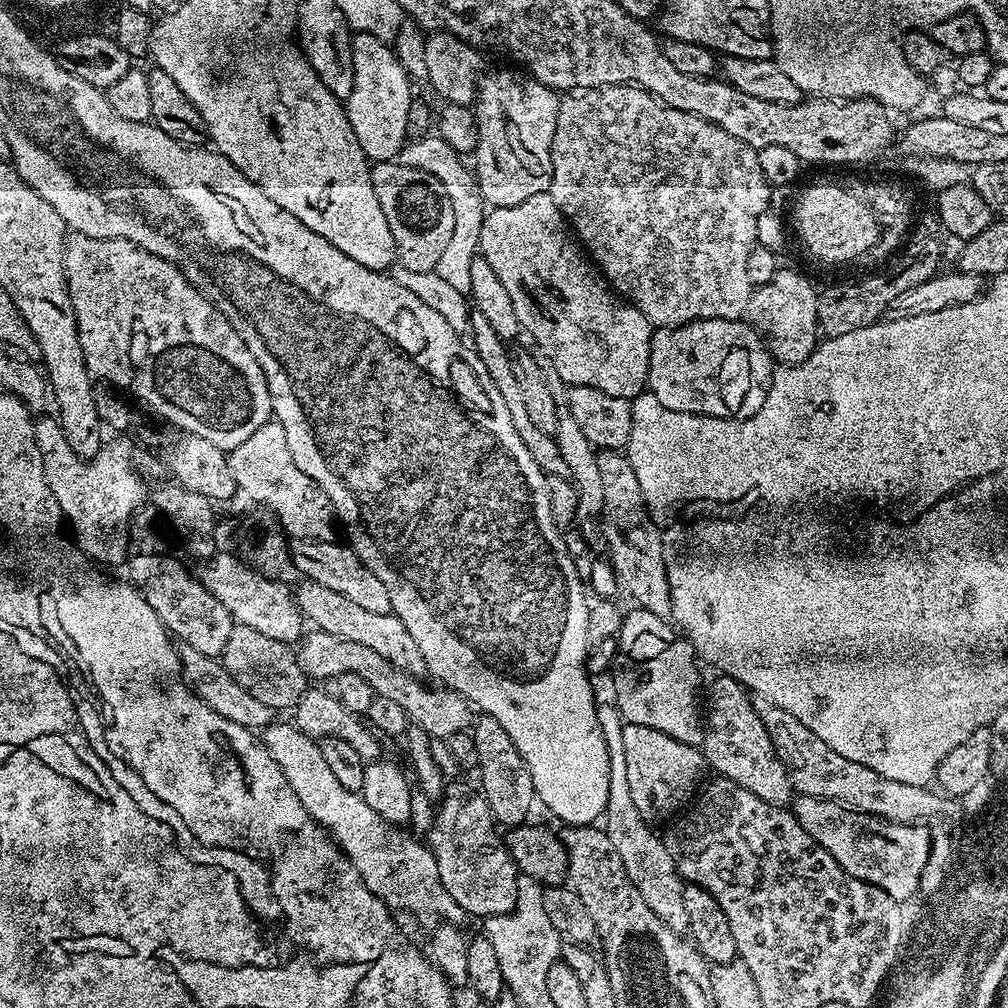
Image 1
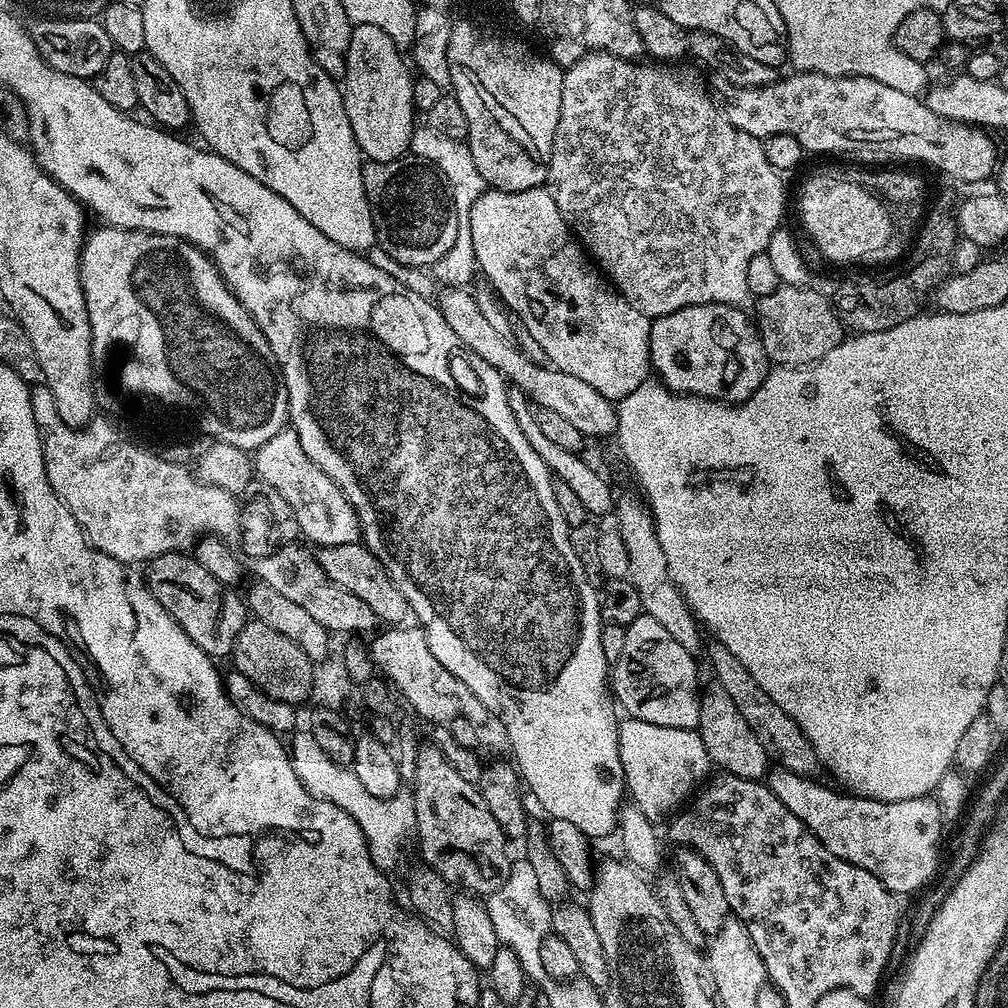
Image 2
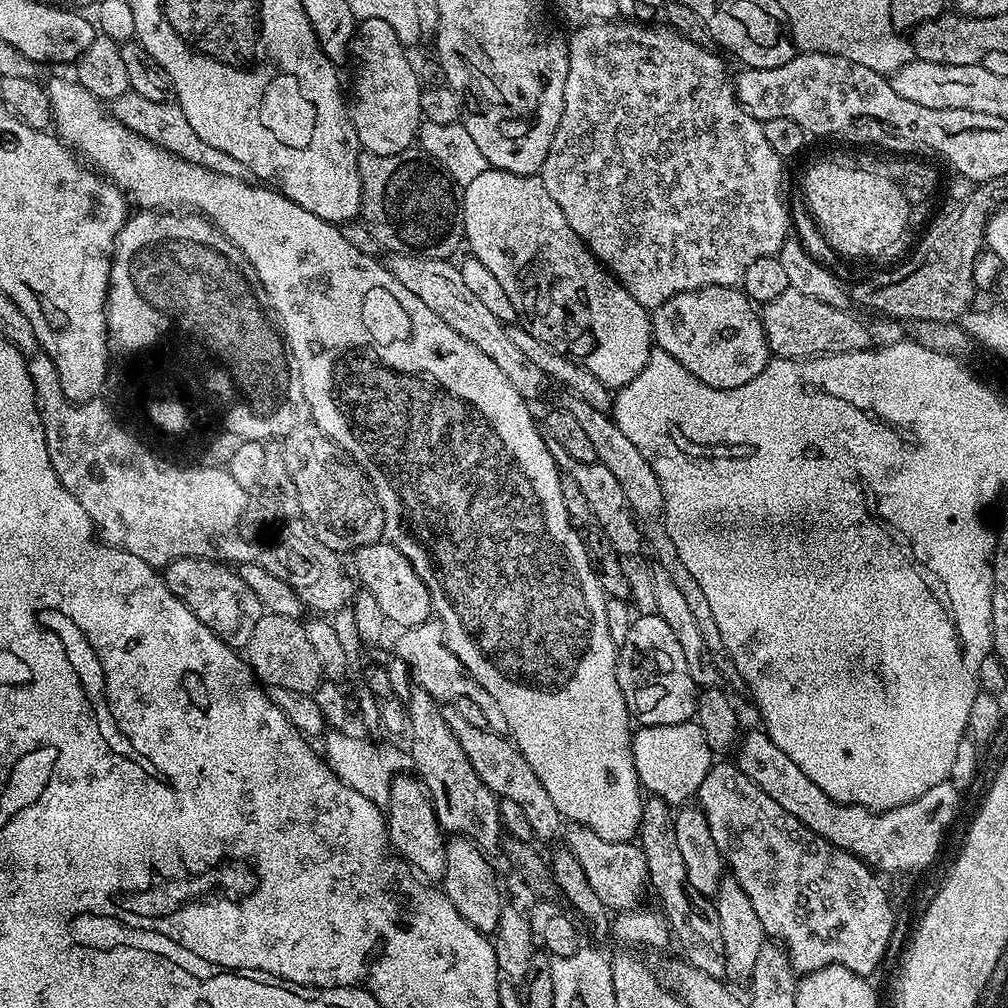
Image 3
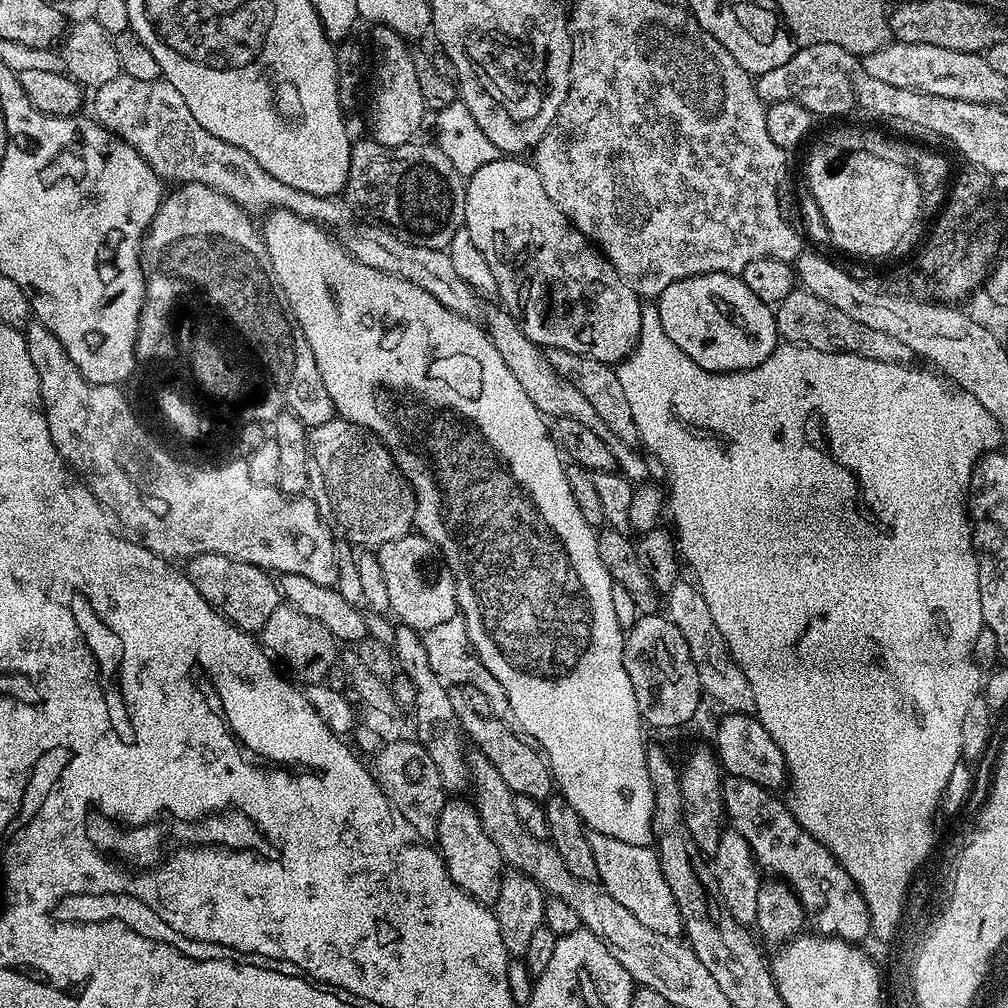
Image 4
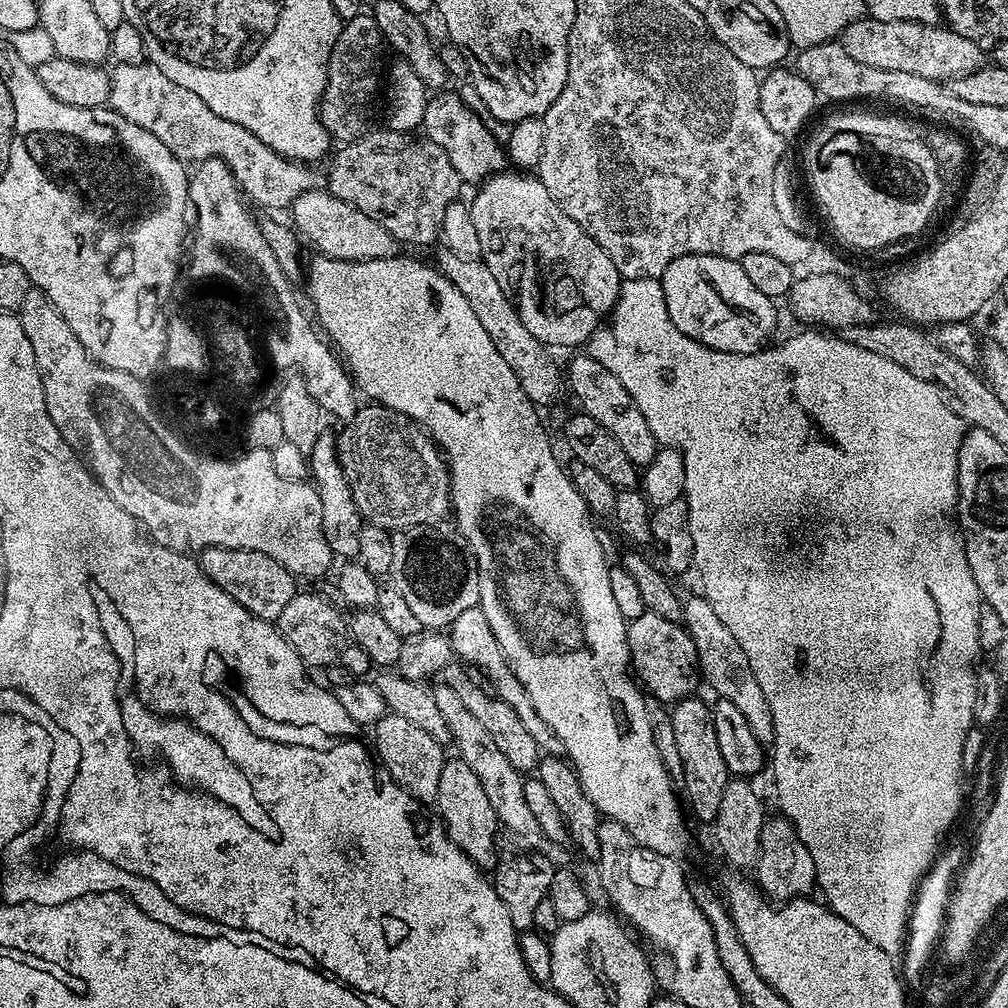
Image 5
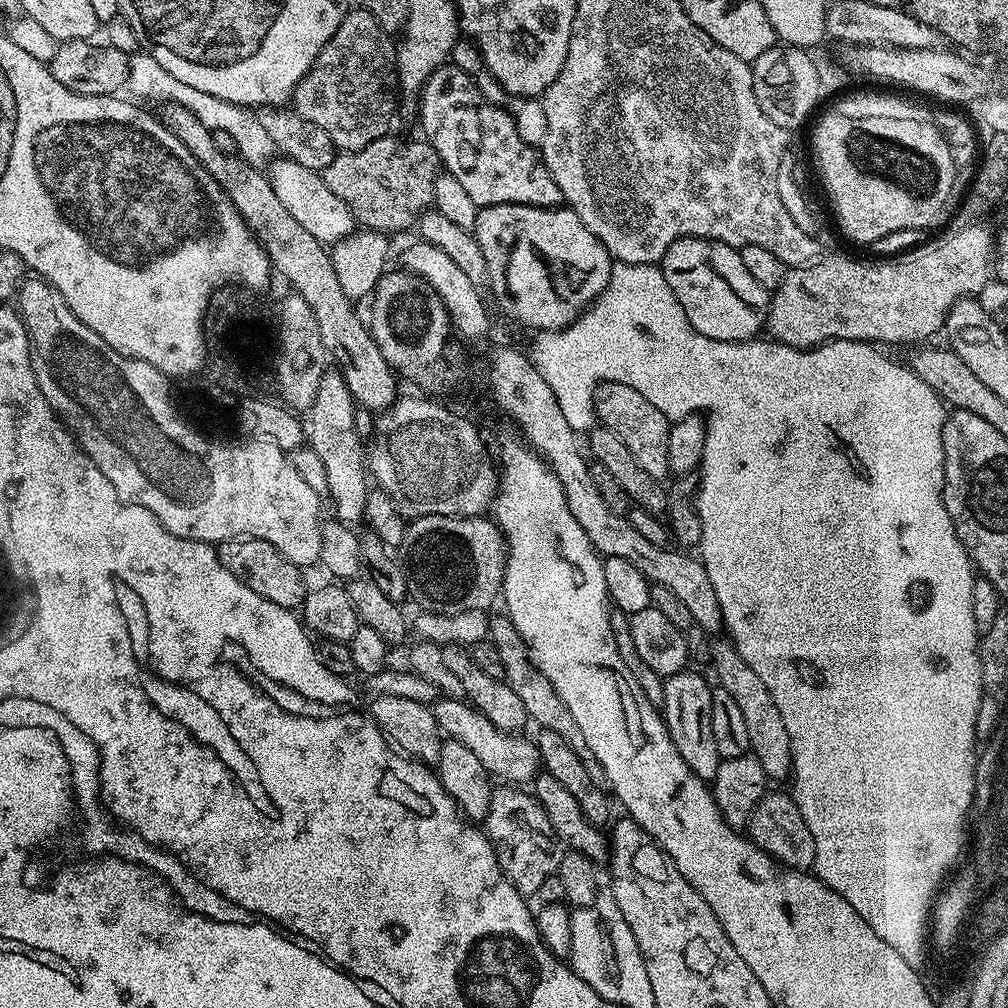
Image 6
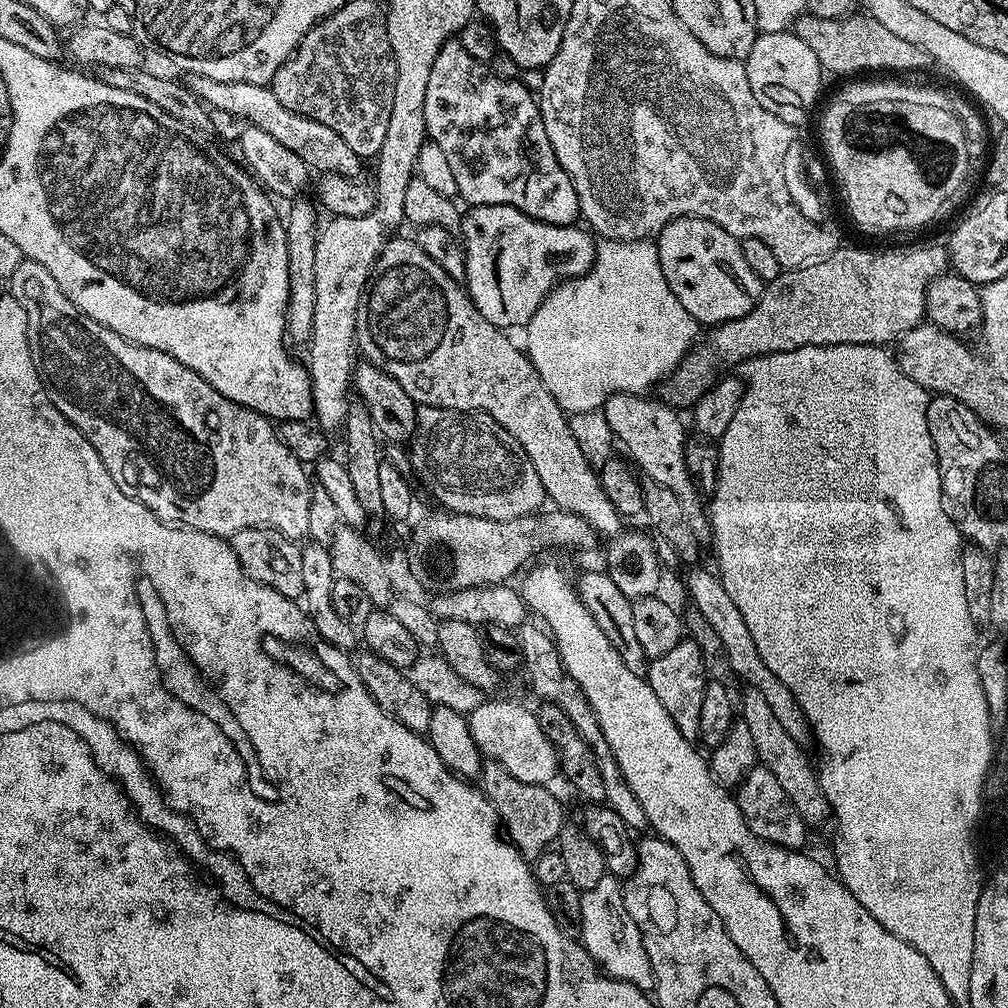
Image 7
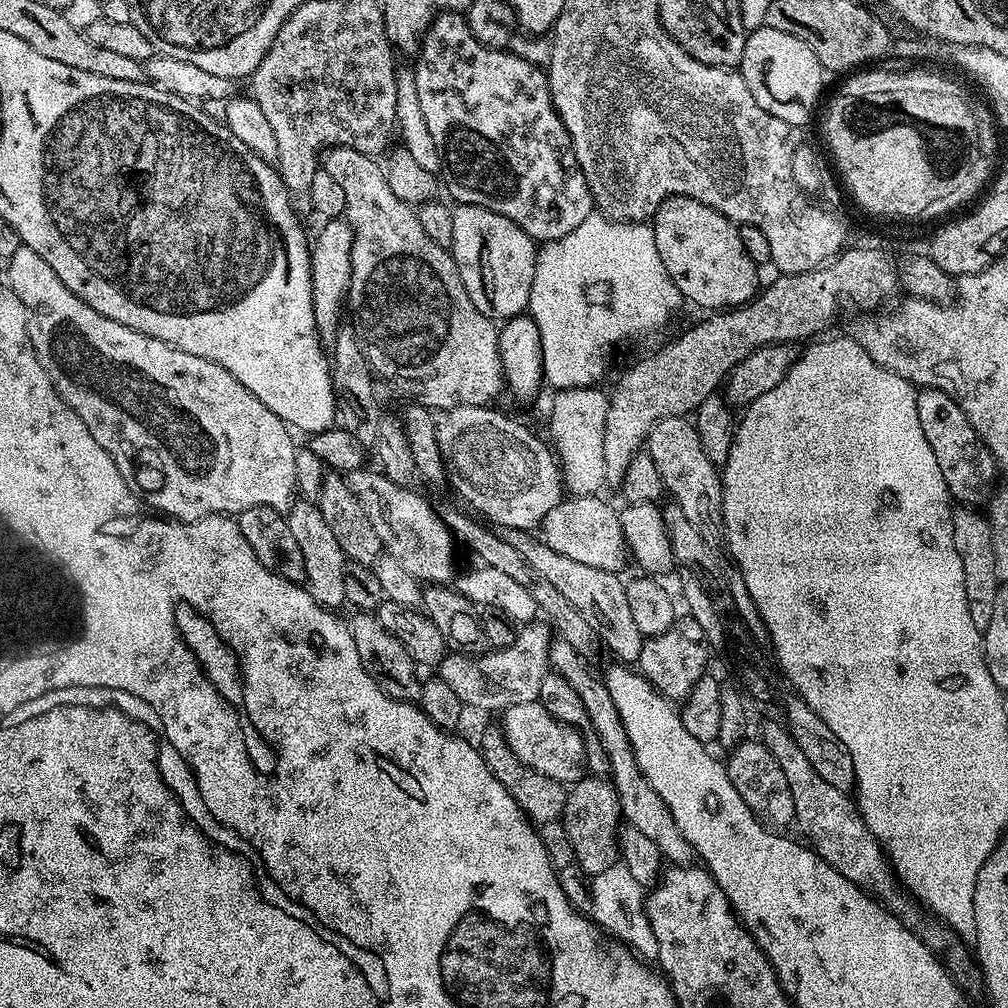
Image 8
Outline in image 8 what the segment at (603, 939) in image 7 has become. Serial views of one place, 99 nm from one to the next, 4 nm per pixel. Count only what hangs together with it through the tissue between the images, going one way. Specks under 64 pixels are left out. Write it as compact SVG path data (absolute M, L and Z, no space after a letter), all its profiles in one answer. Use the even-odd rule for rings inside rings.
M617 862L614 866L602 870L602 874L591 877L590 891L590 916L594 923L603 928L613 940L619 940L631 948L641 960L658 961L658 938L654 938L654 930L650 930L646 911L646 890L634 879L630 870L626 870L623 862Z

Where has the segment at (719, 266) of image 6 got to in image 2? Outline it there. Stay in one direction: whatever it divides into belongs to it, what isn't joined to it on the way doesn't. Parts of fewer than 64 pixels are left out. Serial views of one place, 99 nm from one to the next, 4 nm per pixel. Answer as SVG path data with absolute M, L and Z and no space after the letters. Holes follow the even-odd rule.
M695 304L674 310L674 314L655 317L650 330L650 358L655 375L674 392L705 396L707 400L722 400L726 404L743 404L756 393L770 371L760 333L753 317L744 310L734 304Z

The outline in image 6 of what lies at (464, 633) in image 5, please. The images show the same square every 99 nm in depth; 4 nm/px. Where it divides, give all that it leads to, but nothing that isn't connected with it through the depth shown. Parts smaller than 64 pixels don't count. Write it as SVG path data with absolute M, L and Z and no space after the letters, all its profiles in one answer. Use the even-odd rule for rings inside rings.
M499 615L491 617L490 641L492 640L497 654L500 655L500 664L504 667L503 679L507 680L508 685L514 690L514 694L518 694L518 698L522 698L522 706L526 706L529 717L533 721L537 720L540 728L549 728L554 730L554 734L562 734L562 738L566 742L570 742L570 746L576 751L578 758L582 758L582 762L586 766L586 774L590 774L590 779L599 788L604 788L606 770L602 770L602 762L598 762L598 758L594 758L594 754L587 748L586 740L582 738L582 730L578 730L578 722L574 722L574 714L570 714L566 702L562 702L562 698L558 698L558 694L550 686L548 679L532 664L528 648L516 627L512 625L512 621L508 619L507 615Z

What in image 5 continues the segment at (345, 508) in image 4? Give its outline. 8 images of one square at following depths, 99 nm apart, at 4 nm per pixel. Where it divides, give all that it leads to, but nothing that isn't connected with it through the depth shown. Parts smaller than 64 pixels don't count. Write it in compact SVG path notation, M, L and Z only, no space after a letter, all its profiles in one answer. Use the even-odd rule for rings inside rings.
M360 406L356 416L341 427L340 434L335 437L337 458L361 517L369 525L387 530L403 530L419 524L440 522L450 512L450 477L441 449L431 435L416 421L408 419L406 414L383 406L371 407Z

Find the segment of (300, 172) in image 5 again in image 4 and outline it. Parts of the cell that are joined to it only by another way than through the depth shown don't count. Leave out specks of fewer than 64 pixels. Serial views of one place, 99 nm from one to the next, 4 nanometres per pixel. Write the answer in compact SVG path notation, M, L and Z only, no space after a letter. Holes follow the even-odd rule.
M120 73L113 81L106 82L106 85L95 89L93 96L94 113L92 114L96 122L103 125L109 132L122 137L128 144L135 146L162 180L176 180L172 182L178 184L202 183L208 185L212 189L218 189L226 194L248 212L255 212L254 210L269 212L277 208L288 209L304 220L315 220L327 227L342 226L342 228L346 228L355 221L354 214L356 212L353 205L341 195L334 197L314 196L305 191L295 190L292 186L286 186L284 182L279 182L278 178L274 178L272 174L267 174L266 170L242 147L233 146L233 144L224 142L222 138L211 135L209 131L198 124L197 118L191 113L190 106L187 105L182 94L162 78L154 82L143 82Z

